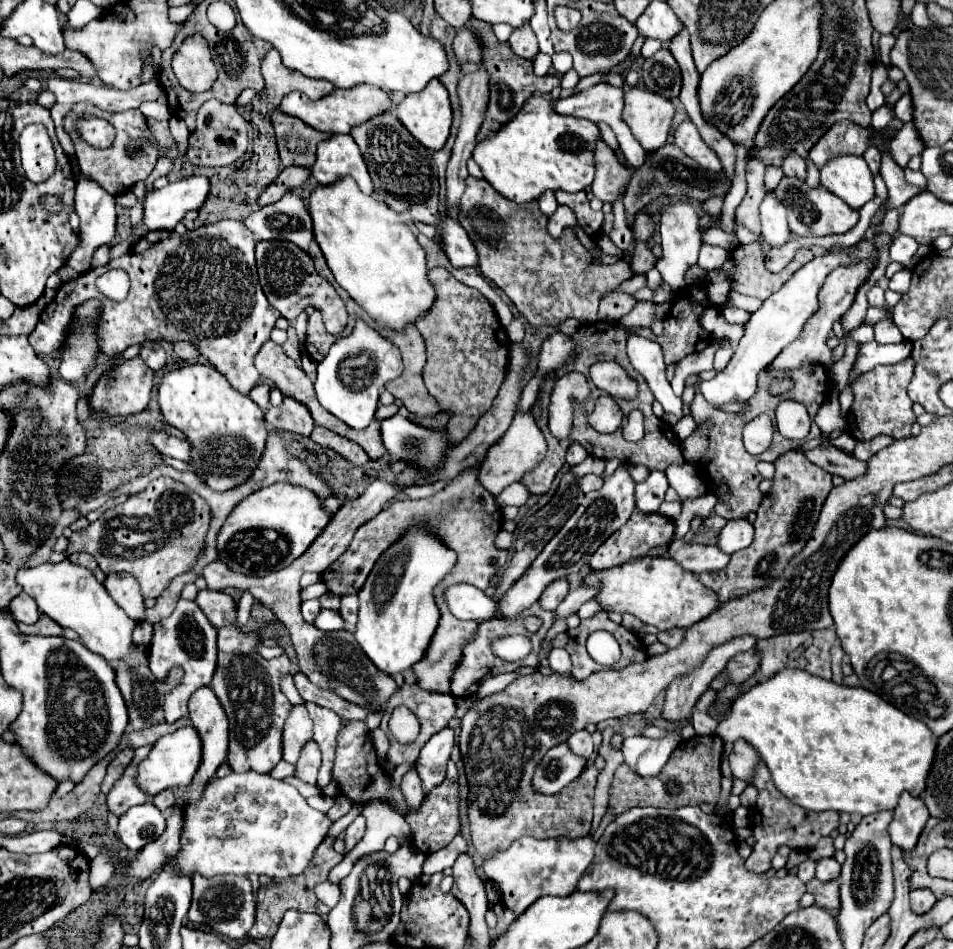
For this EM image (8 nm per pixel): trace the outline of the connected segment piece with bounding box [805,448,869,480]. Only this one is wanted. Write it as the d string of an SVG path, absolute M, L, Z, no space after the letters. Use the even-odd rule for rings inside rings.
M815 448L805 452L813 464L825 468L829 474L839 474L845 480L853 480L857 476L863 476L867 472L867 462L857 460L853 454L847 454L839 448Z

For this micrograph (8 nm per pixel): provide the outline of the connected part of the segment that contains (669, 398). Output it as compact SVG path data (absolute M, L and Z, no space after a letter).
M627 330L627 354L633 368L647 380L655 400L659 400L667 414L683 418L683 402L671 390L671 384L665 378L665 360L663 350L657 342L641 338Z

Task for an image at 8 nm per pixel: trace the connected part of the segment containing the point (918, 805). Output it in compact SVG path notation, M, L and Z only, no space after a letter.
M909 792L901 794L901 800L895 808L895 818L889 824L891 842L903 850L911 850L917 844L917 838L929 818L925 802L919 796L911 796Z

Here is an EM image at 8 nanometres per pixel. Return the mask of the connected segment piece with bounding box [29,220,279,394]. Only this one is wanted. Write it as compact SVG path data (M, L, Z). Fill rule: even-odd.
M237 220L205 224L183 236L177 232L161 232L157 242L151 242L147 234L139 238L127 254L111 260L111 264L93 268L77 280L61 284L57 298L45 306L39 324L29 336L39 358L51 356L61 348L73 306L89 298L101 300L103 306L97 330L97 334L101 334L101 352L111 356L111 346L133 346L149 338L167 338L167 342L185 340L241 394L249 394L249 390L259 384L261 374L253 358L269 340L275 320L279 318L279 312L265 300L257 280L255 238L249 236ZM109 268L123 268L131 278L131 290L123 302L109 300L95 286L95 280Z

